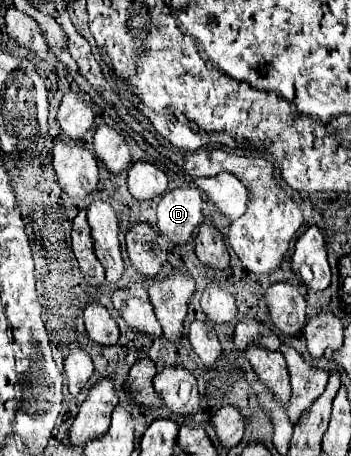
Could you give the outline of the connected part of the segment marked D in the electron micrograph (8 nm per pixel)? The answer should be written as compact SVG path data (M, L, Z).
M178 187L164 193L158 203L158 231L172 243L184 245L200 225L202 197L196 187Z

